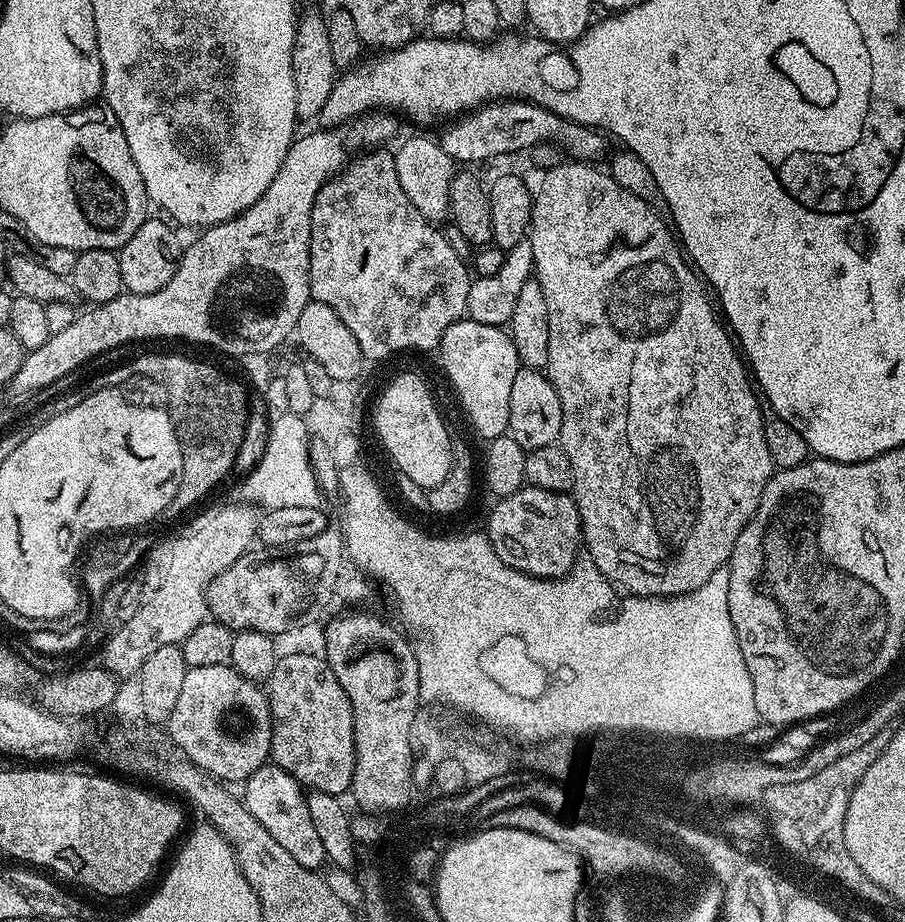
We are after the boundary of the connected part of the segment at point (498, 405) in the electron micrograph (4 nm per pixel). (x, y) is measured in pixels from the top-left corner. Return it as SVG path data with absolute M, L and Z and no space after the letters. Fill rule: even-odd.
M465 318L454 322L454 326L442 334L438 355L444 376L452 383L473 430L482 438L480 440L487 442L505 435L510 422L510 393L514 377L522 367L511 335L501 326L486 326Z

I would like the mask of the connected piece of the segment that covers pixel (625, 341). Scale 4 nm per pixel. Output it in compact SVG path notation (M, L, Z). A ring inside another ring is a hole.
M565 162L547 169L541 175L544 177L540 180L540 189L535 189L532 201L530 239L534 278L542 286L542 294L546 294L546 310L550 314L550 358L546 375L562 402L562 430L558 443L570 458L571 495L578 506L587 559L625 593L681 596L698 590L714 570L727 565L734 542L738 542L738 534L742 534L754 510L758 510L762 490L766 490L766 482L774 471L764 433L765 409L729 329L722 323L701 277L682 255L681 245L674 239L669 221L642 202L638 194L622 190L607 171L599 172L592 167L596 166L588 162Z

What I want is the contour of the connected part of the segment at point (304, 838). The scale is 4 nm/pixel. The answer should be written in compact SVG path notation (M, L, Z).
M269 762L254 770L254 774L250 774L250 778L243 781L242 788L244 808L250 810L250 814L254 814L258 822L262 822L262 826L266 826L268 833L274 837L274 842L278 842L278 846L282 846L282 850L286 850L286 854L290 854L290 858L298 862L298 866L316 870L321 867L320 863L325 863L322 841L318 838L314 821L310 818L308 797L305 789L294 777Z

